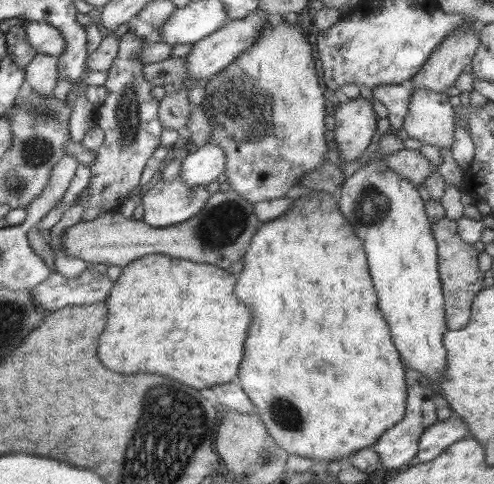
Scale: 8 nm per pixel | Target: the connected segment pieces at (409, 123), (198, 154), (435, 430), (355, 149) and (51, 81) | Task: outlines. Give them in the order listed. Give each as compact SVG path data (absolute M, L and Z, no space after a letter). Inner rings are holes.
M411 89L408 111L402 120L401 135L416 138L423 144L448 148L453 142L456 118L447 100L448 92Z
M206 143L185 152L178 168L178 177L187 188L205 186L221 179L224 162L223 151L216 144Z
M450 414L442 421L436 420L419 435L415 458L419 460L419 463L433 460L449 444L468 437L468 430L465 426L466 424L457 414L455 416Z
M363 97L342 100L334 111L334 142L343 162L353 162L369 146L371 136L376 133L378 116L371 103Z
M36 53L24 68L24 81L41 96L52 95L57 77L56 58L46 54Z

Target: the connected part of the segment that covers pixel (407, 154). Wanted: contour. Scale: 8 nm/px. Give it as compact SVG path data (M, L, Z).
M401 149L393 154L383 155L386 165L414 187L421 186L437 166L425 160L418 149Z

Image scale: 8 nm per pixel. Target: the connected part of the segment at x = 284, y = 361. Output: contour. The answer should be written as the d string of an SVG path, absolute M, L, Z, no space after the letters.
M312 190L306 195L294 198L290 207L280 217L260 223L251 235L243 256L239 258L243 262L243 268L233 290L235 299L251 310L251 324L247 328L247 338L243 344L243 360L239 364L239 374L237 374L241 388L243 388L242 391L245 392L249 403L253 406L254 414L263 420L267 434L287 454L297 454L310 460L317 458L321 460L320 464L343 457L348 458L351 453L371 446L382 432L402 419L406 409L405 366L400 360L398 350L391 346L389 328L377 308L377 298L375 298L375 290L373 290L373 284L367 272L367 260L363 254L361 240L355 236L353 228L349 228L349 222L341 216L336 201L336 194Z

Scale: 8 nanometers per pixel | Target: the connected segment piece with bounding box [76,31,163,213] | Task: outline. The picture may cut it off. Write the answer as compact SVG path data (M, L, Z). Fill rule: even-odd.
M127 31L120 37L116 57L111 61L108 71L103 75L105 82L106 97L102 104L95 108L96 125L103 130L103 141L100 146L94 150L94 159L88 164L90 178L87 186L76 196L77 204L87 210L87 208L101 208L101 213L114 212L118 206L128 198L130 190L138 188L141 170L147 164L147 159L152 156L154 150L160 146L160 134L162 126L160 125L158 113L158 101L149 93L151 85L145 83L143 78L143 64L137 60L139 51L142 50L144 43L140 41L141 37Z

